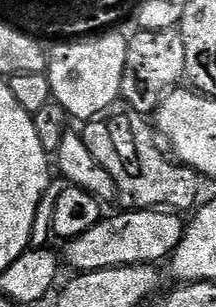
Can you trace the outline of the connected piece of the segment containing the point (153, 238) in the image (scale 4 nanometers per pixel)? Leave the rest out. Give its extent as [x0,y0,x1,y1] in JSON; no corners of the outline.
[65,207,184,273]

